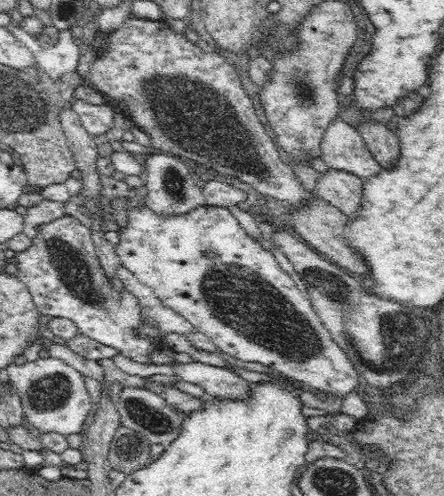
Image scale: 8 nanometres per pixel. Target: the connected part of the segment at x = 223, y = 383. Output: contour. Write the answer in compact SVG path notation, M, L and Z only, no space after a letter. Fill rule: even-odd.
M173 362L175 377L202 387L212 398L245 399L249 382L230 373L227 369L205 363Z

